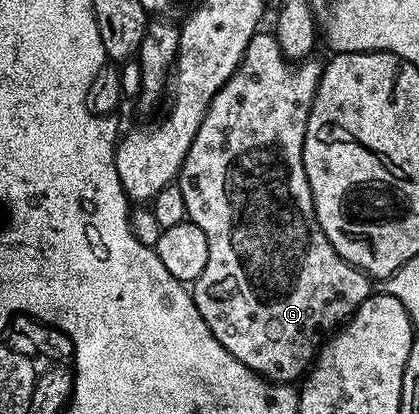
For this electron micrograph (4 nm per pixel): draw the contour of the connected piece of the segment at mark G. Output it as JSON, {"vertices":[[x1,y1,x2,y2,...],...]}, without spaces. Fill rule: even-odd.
{"vertices":[[258,30,251,38,231,78,227,78,227,82,210,101,205,117,199,122,199,128,195,130,191,148,187,150,187,156,183,158,181,172,175,181,179,190,183,190,183,202,187,202,188,219,195,226,199,226,203,234,207,234,207,266,203,266,203,274,199,274,199,278,191,284,193,301,199,314,203,314,203,322,207,322,211,334,215,334,215,338,219,338,221,345,235,358,239,358,243,366,247,366,252,372,258,372,260,376,266,376,269,380,278,382,300,381,309,372,330,333,338,326,344,325,360,304,371,295,370,277,354,264,348,264,337,253,335,246,327,242,327,234,323,234,315,214,311,186,307,182,307,170,303,170,303,142,307,130,307,118,311,114,322,67,322,61,319,62,316,58,300,62,286,60,283,50,279,50,279,42,272,31]]}

